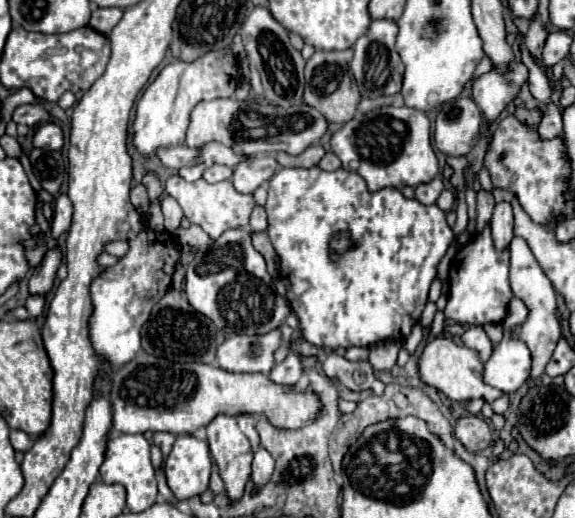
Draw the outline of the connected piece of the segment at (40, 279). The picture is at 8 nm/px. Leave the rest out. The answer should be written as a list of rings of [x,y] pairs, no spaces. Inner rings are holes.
[[[58,249],[48,251],[28,281],[28,287],[30,287],[28,293],[30,295],[46,295],[54,283],[58,265],[60,265],[60,251]]]

